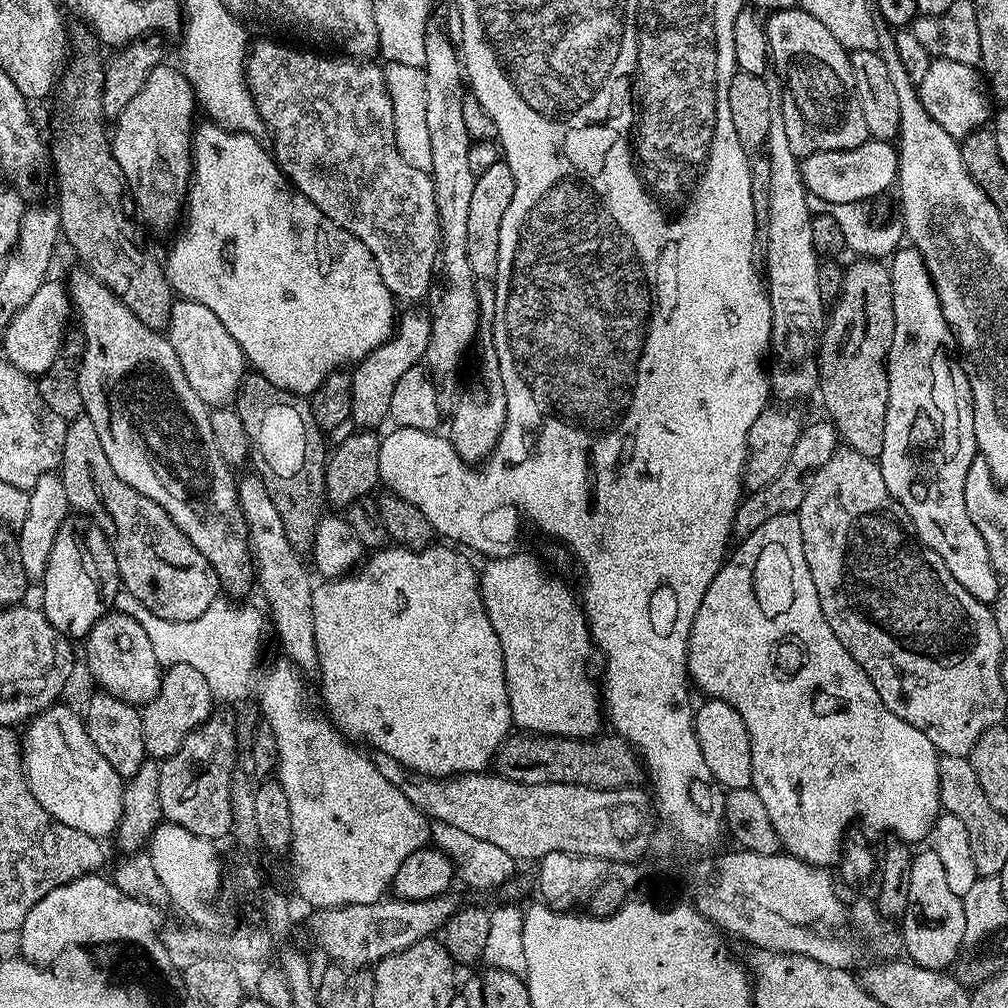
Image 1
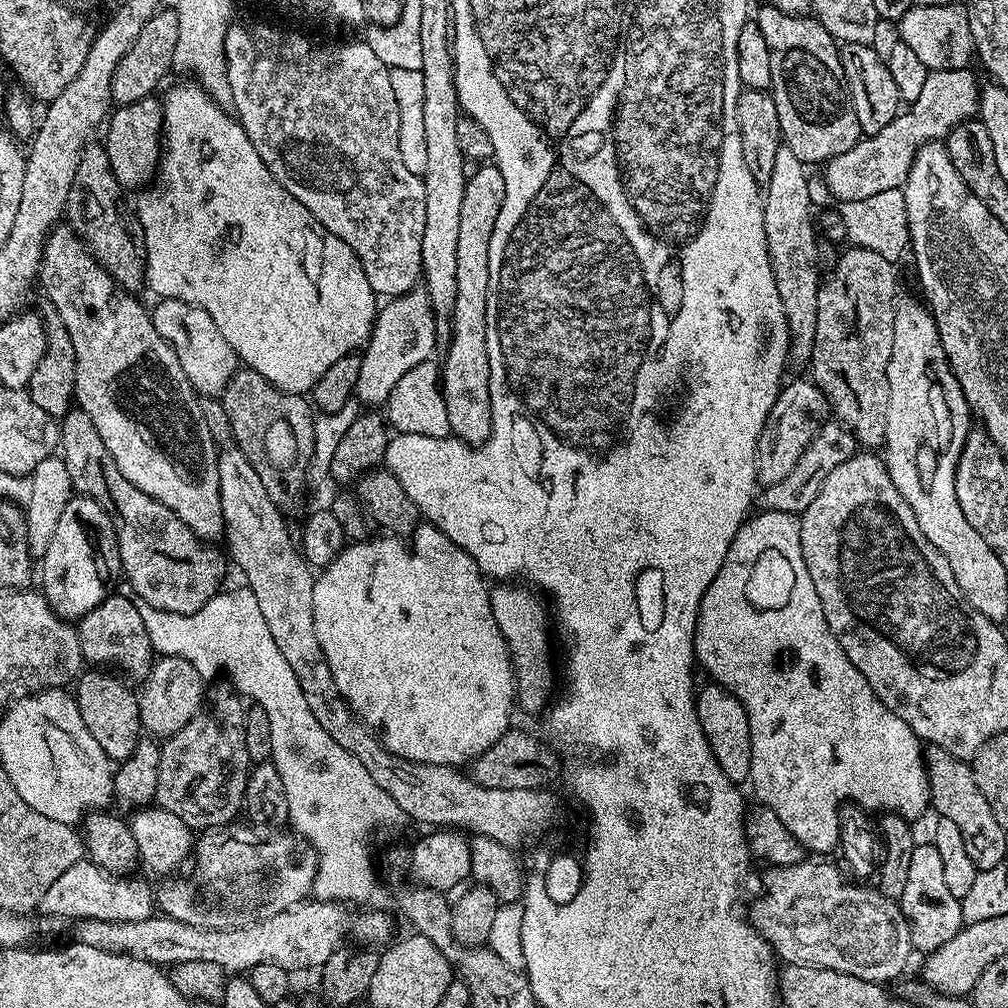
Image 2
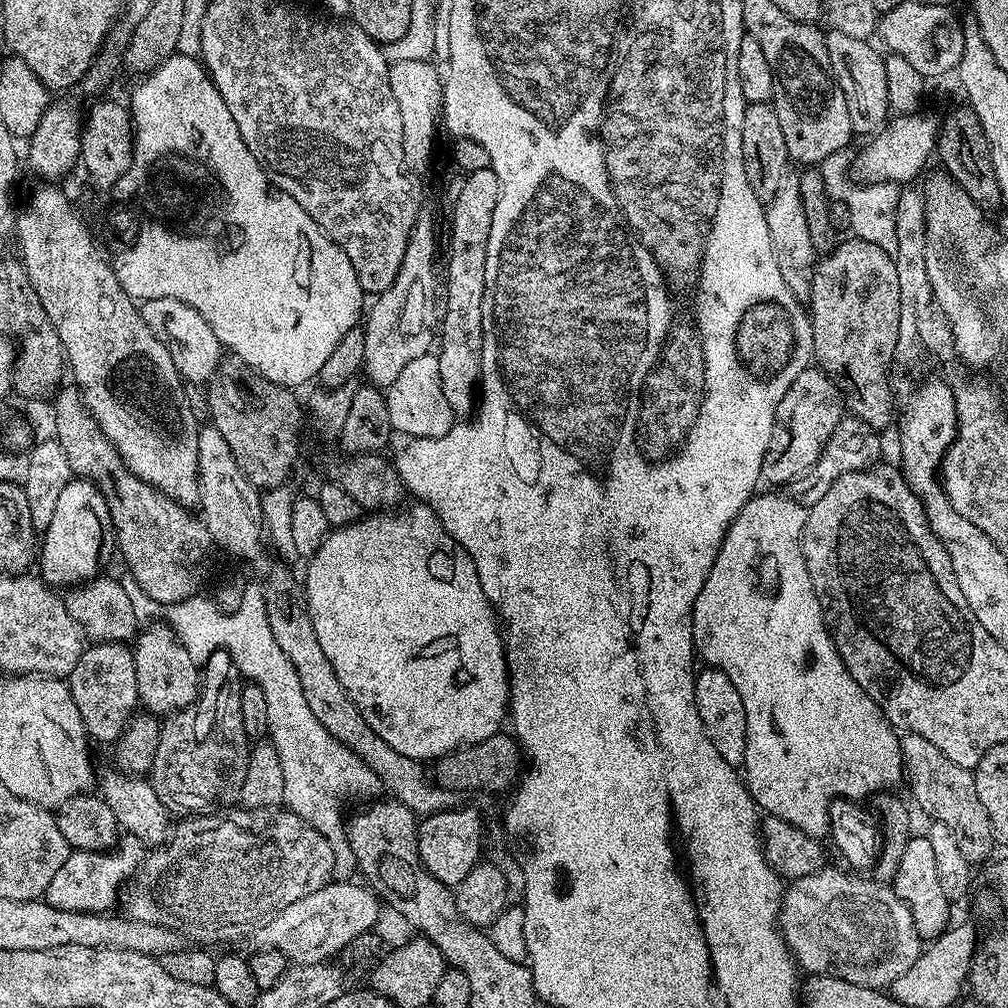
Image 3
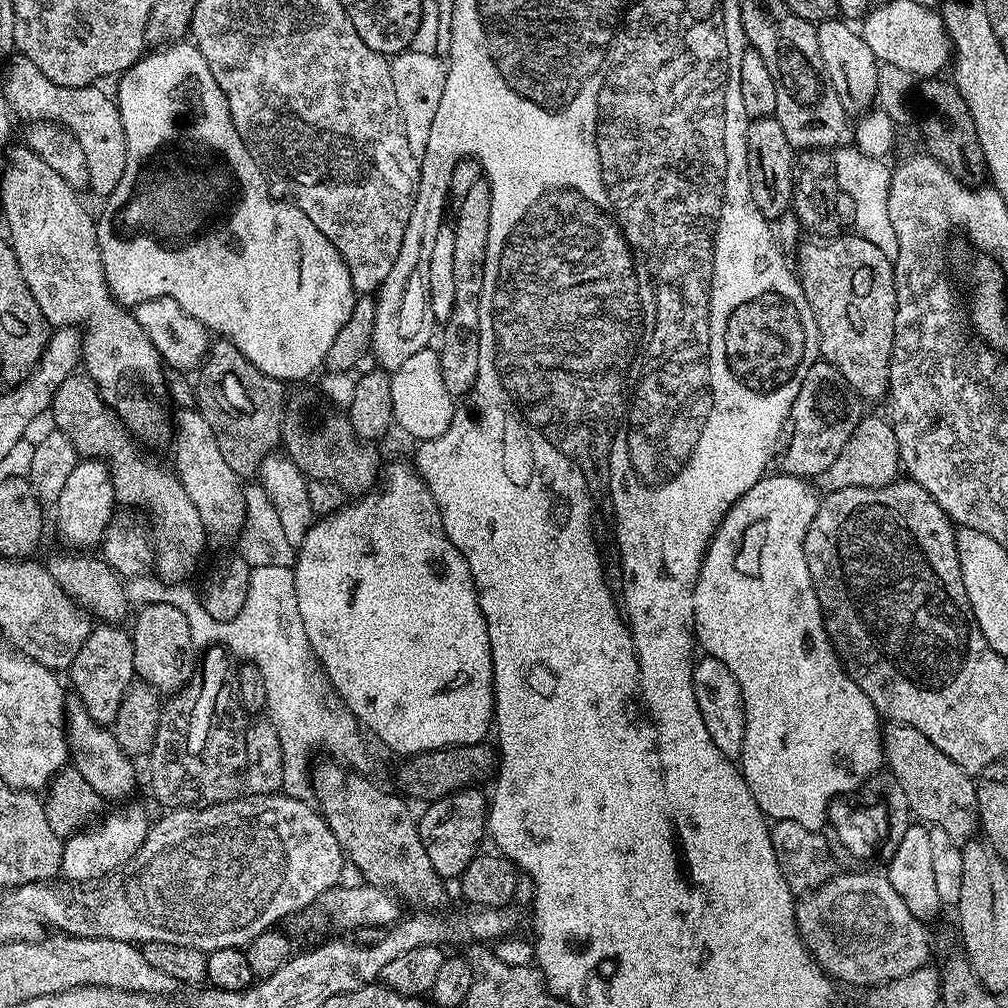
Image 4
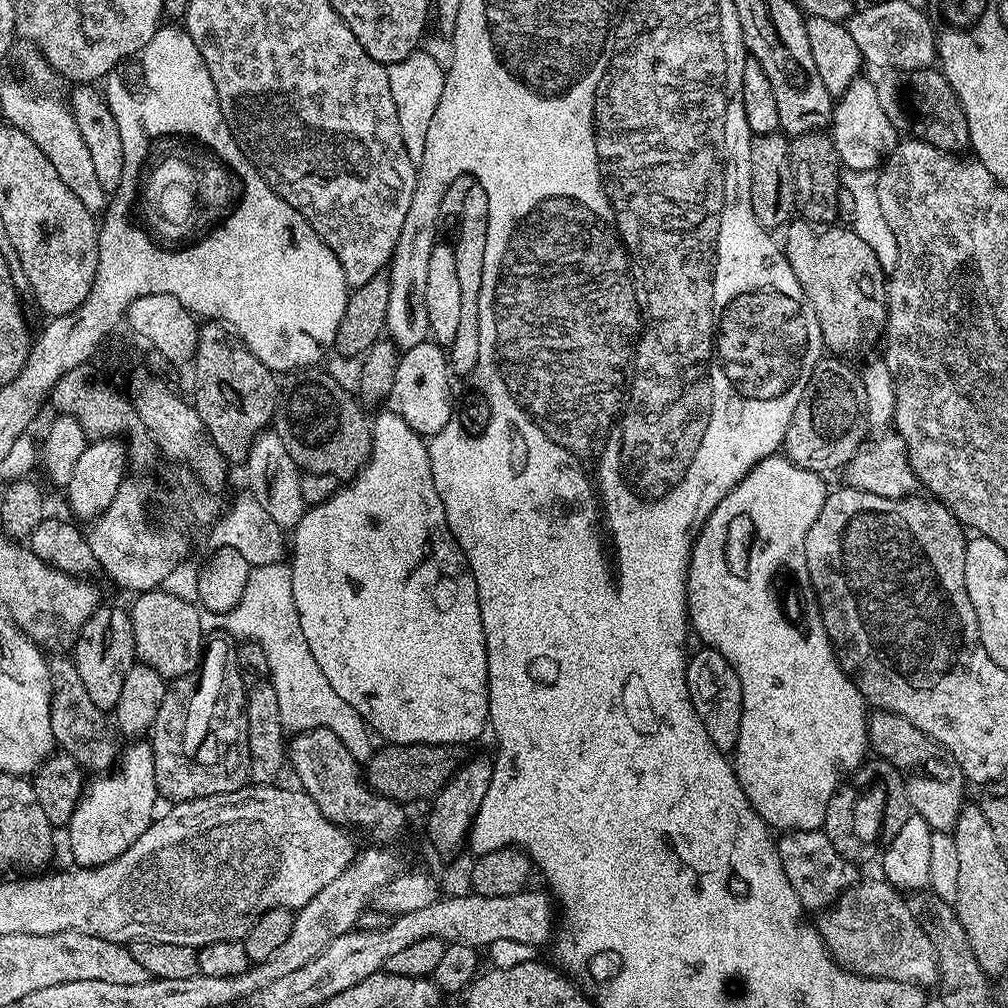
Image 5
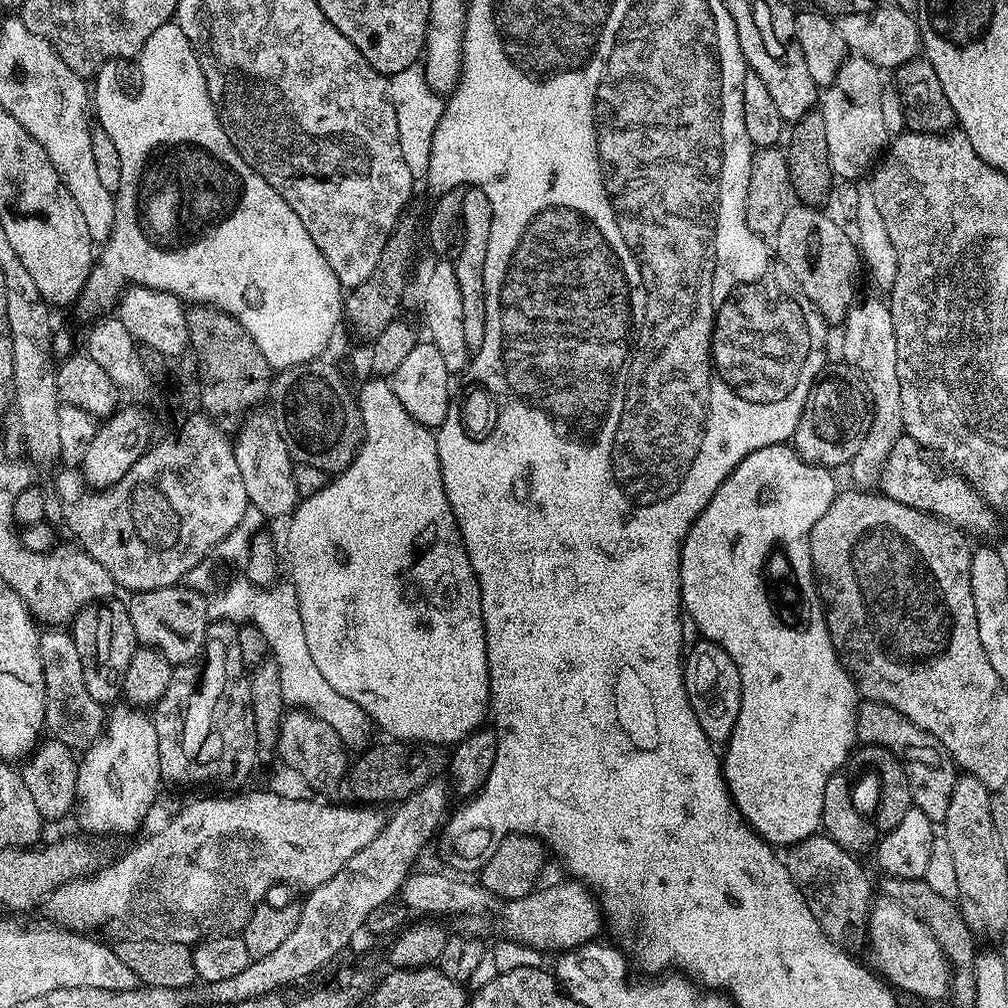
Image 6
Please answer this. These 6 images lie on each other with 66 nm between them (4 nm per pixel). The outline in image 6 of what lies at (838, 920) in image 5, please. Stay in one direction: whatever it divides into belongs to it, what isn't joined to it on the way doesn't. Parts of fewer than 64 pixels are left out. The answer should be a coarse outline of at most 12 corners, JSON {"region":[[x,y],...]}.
{"region":[[877,899],[871,963],[893,989],[949,995],[953,967],[908,908]]}

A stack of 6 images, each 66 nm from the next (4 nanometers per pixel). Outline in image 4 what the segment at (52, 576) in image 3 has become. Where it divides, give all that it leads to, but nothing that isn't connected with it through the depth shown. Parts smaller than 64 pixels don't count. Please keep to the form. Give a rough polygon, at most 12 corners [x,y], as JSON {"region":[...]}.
{"region":[[81,459],[54,501],[72,550],[92,550],[118,508],[102,460]]}

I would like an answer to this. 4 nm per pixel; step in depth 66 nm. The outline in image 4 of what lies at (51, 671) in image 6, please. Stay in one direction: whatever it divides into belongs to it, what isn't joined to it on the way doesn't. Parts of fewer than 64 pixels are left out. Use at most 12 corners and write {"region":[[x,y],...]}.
{"region":[[75,694],[65,701],[71,767],[105,801],[135,790],[135,763]]}

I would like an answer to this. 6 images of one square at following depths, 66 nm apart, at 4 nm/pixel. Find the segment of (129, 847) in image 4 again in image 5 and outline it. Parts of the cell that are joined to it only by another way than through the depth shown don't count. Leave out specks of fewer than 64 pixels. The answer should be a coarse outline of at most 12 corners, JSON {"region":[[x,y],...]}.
{"region":[[152,745],[87,781],[66,831],[73,865],[134,846],[157,815]]}

